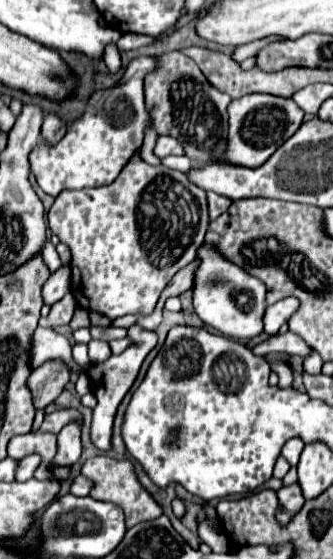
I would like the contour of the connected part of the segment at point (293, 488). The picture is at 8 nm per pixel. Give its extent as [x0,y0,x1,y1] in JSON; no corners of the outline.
[278,484,304,524]

